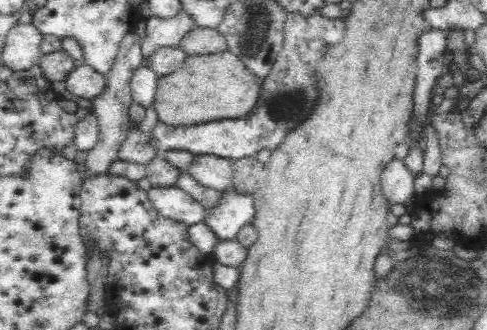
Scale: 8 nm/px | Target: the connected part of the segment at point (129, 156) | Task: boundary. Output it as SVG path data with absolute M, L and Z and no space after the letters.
M132 126L127 132L118 151L118 157L123 161L138 163L139 165L146 165L158 156L160 156L160 152L136 126Z

